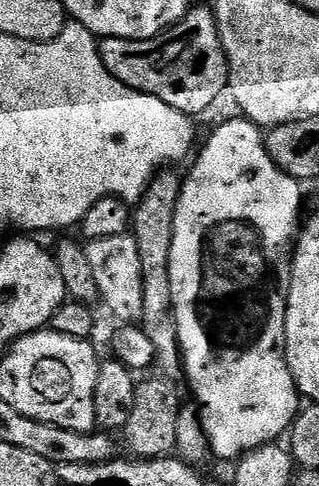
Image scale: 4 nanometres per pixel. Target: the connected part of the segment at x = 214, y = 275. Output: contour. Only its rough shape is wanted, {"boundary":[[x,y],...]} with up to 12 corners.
{"boundary":[[242,117],[175,201],[181,371],[212,456],[290,428],[275,280],[300,184]]}

